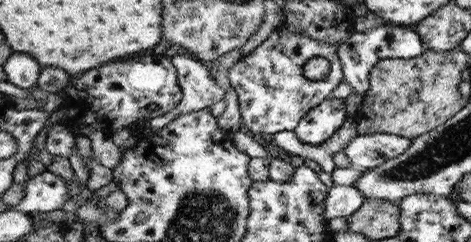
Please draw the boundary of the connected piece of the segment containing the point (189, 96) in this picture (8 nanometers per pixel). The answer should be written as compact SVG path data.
M187 53L175 55L171 58L178 70L179 86L183 90L183 99L170 112L159 118L146 122L139 131L148 135L157 134L172 120L187 113L212 107L214 103L225 99L225 91L220 88L210 69L198 58Z

